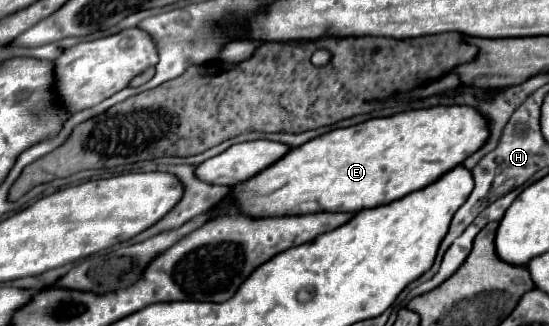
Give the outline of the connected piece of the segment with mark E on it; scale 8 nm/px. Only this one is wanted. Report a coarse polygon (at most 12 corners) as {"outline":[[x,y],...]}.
{"outline":[[438,105],[332,129],[236,183],[226,215],[372,209],[488,137]]}

